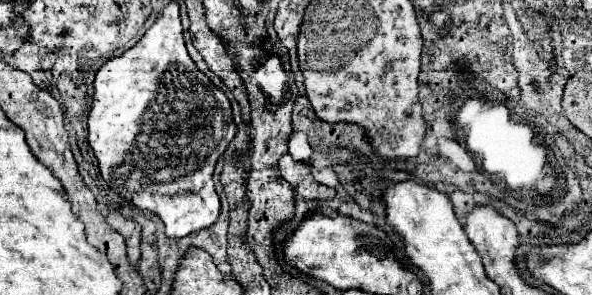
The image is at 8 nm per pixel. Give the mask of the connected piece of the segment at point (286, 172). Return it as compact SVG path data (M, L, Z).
M289 153L279 159L279 173L281 177L291 185L297 199L323 199L329 201L335 197L335 189L325 187L315 181L311 167L295 161Z

